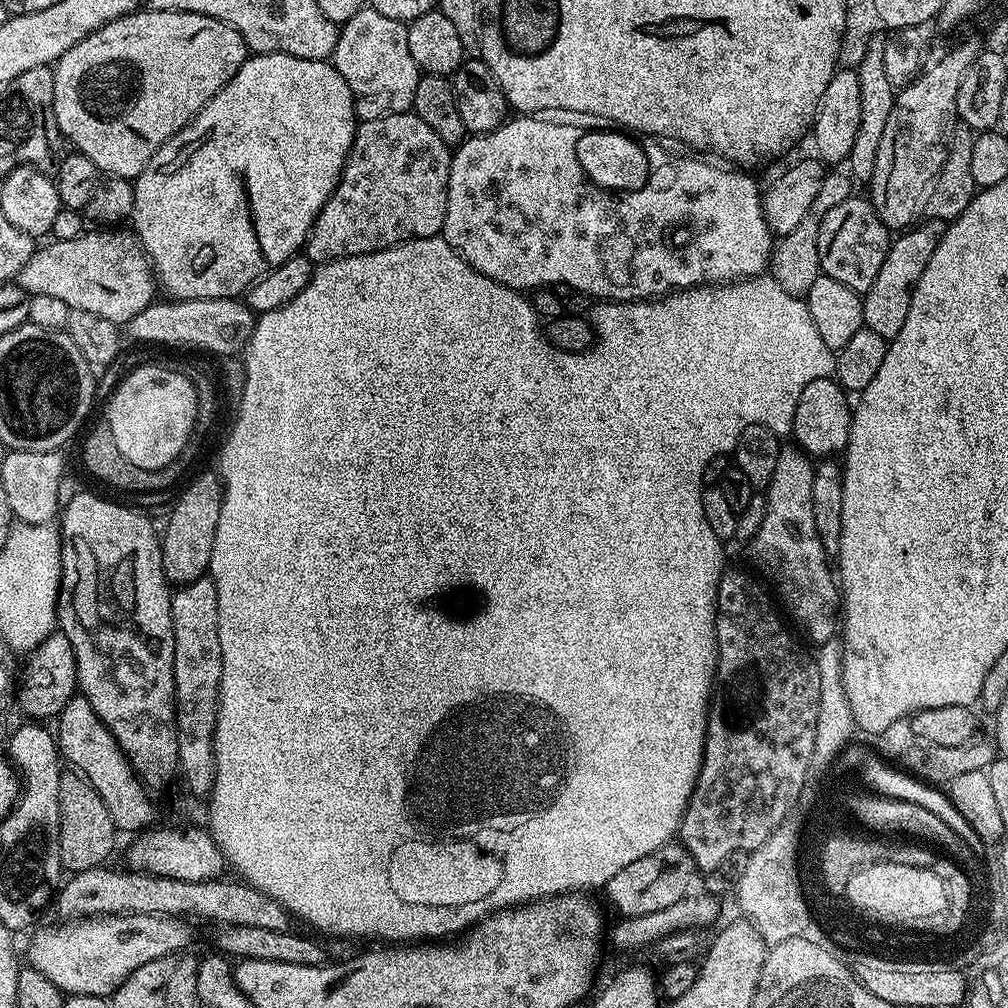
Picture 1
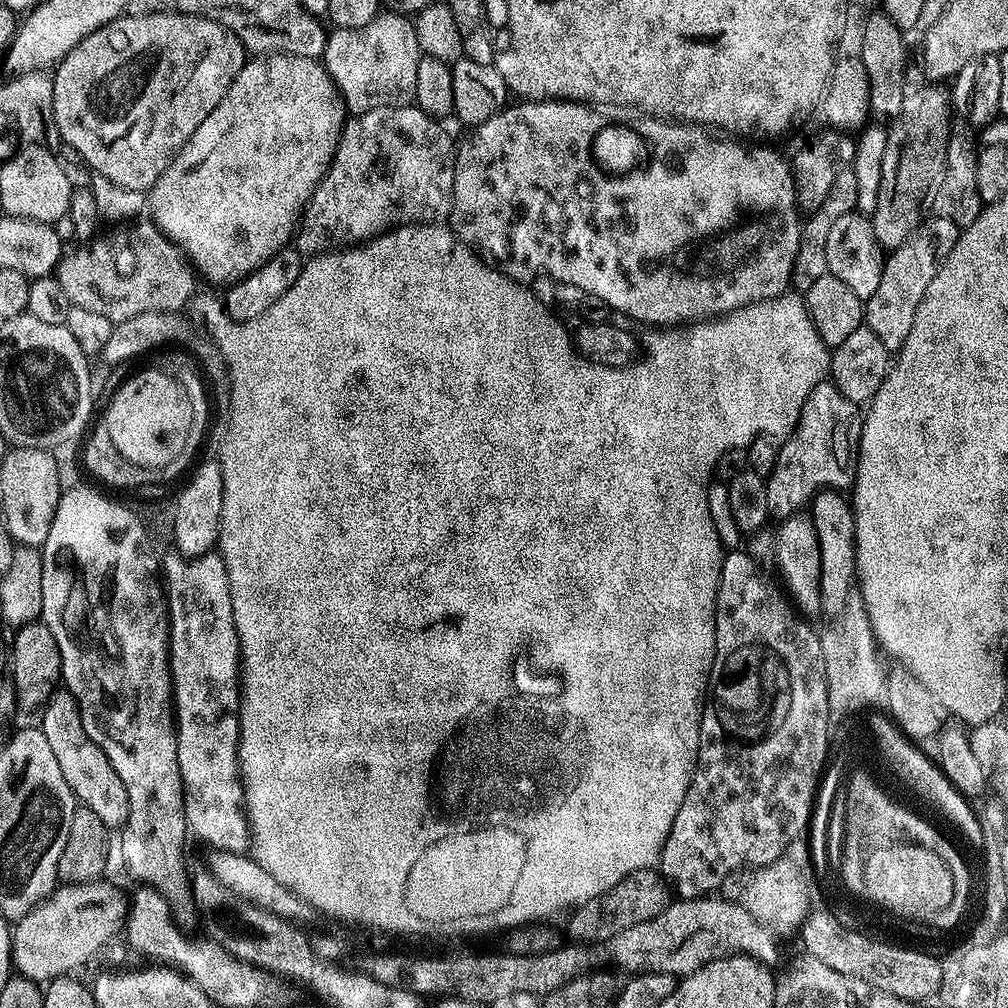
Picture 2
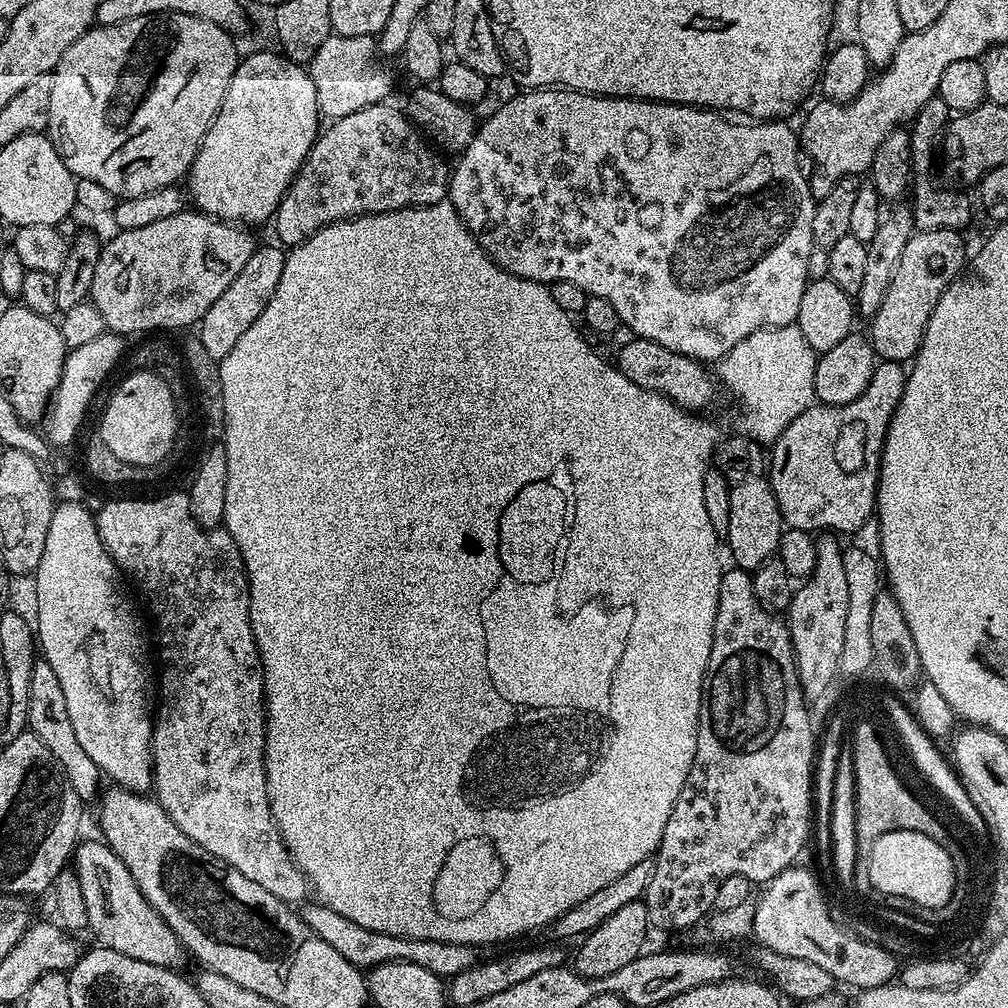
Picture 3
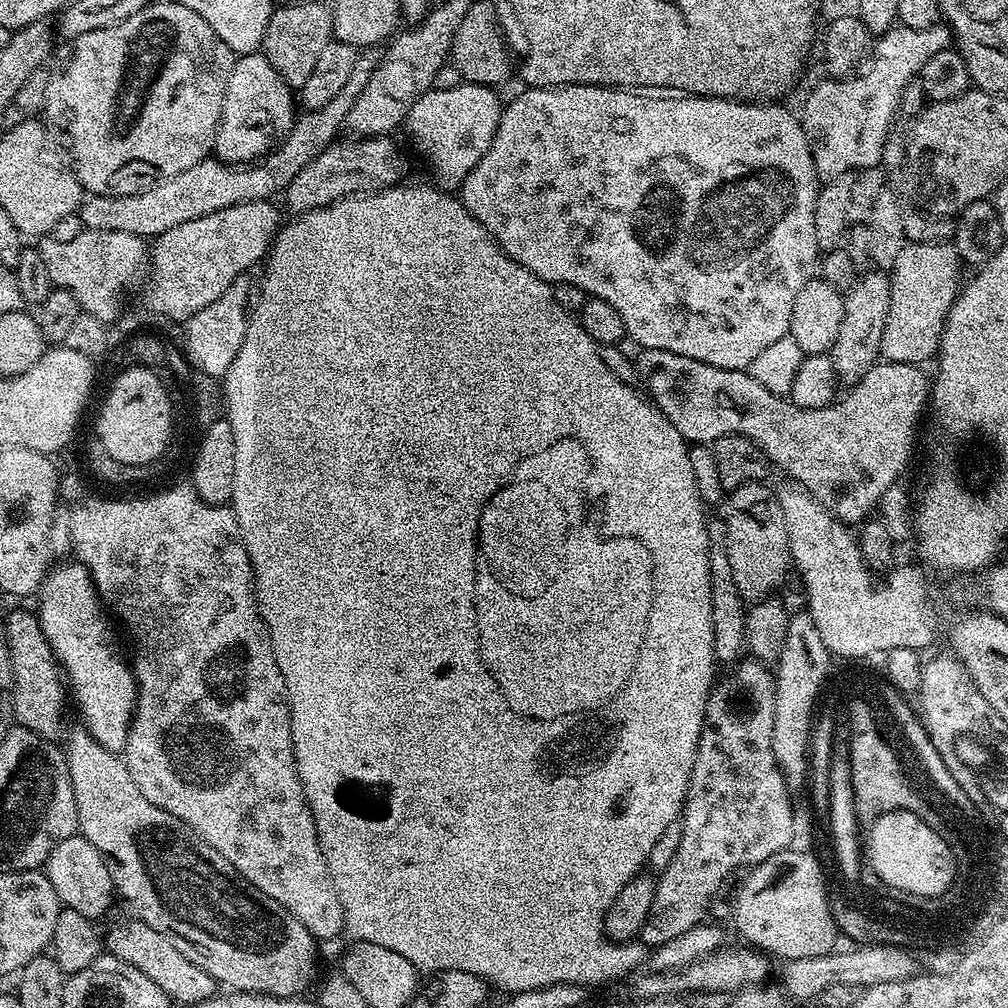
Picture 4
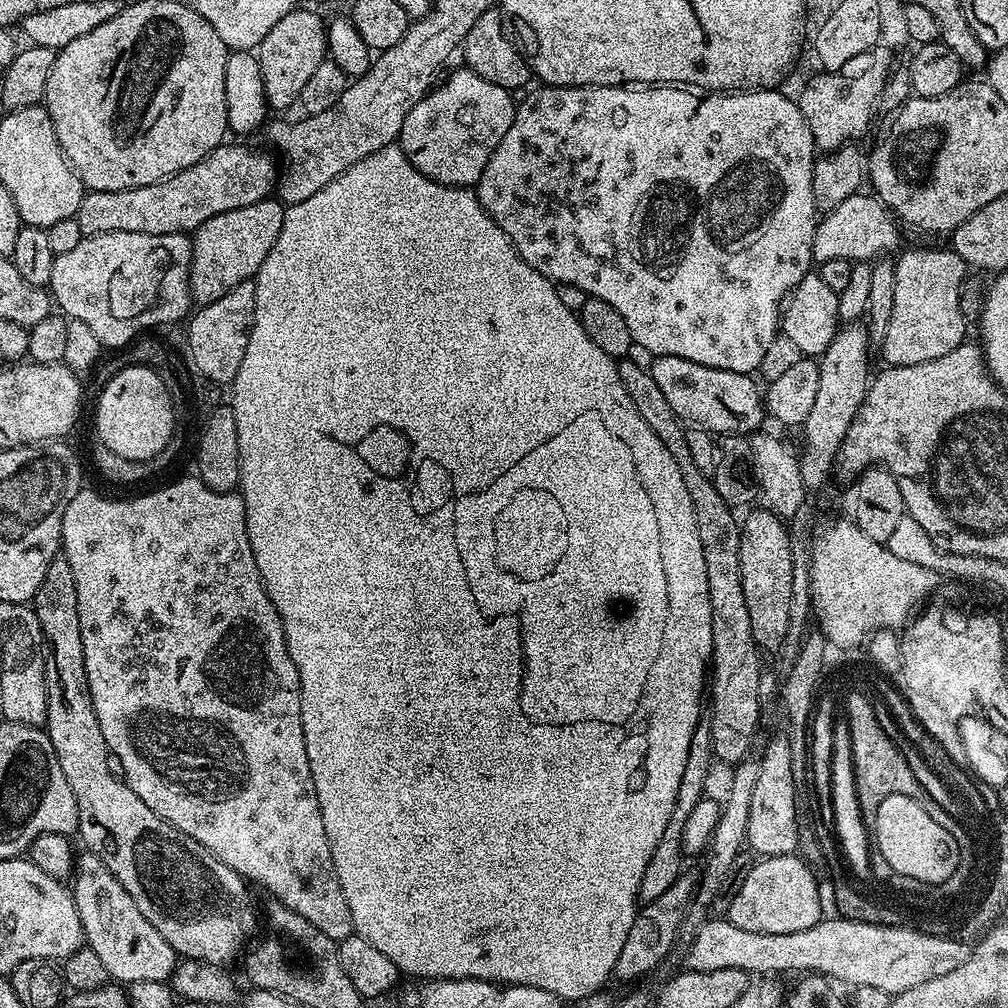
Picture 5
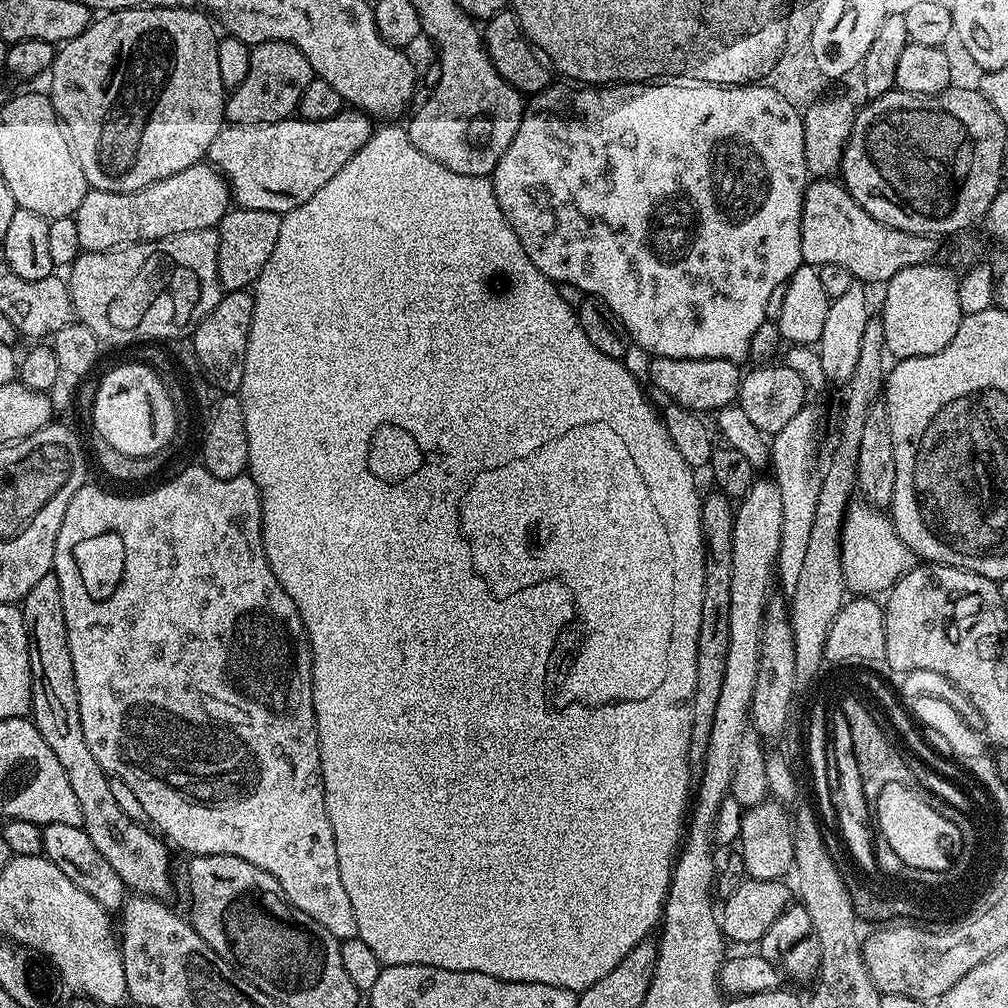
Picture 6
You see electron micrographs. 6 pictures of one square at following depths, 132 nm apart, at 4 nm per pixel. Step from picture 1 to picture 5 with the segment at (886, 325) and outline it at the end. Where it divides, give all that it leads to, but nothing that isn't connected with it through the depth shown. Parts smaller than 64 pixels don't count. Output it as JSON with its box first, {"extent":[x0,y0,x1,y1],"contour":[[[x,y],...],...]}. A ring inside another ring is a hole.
{"extent":[882,246,966,368],"contour":[[[948,246],[903,252],[894,260],[894,311],[882,349],[883,363],[893,368],[934,362],[934,358],[950,354],[950,350],[966,340],[964,308],[960,305],[960,283],[966,271],[962,257]]]}

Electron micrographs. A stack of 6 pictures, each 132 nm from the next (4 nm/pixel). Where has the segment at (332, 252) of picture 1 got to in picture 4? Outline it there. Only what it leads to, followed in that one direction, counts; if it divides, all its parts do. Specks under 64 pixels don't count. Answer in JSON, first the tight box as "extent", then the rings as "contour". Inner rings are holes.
{"extent":[286,135,404,214],"contour":[[[391,135],[362,136],[341,139],[332,144],[310,166],[299,172],[298,178],[290,182],[286,189],[288,208],[292,214],[318,210],[322,206],[330,206],[347,196],[359,196],[370,192],[381,192],[384,188],[395,188],[404,177],[404,156],[398,145],[392,141]]]}

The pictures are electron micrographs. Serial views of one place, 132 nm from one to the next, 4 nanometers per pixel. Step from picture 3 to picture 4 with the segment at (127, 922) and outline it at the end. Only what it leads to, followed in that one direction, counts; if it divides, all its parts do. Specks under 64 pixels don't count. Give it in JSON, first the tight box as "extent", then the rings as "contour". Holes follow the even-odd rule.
{"extent":[42,834,114,922],"contour":[[[77,834],[59,840],[54,850],[50,850],[42,871],[50,886],[54,886],[56,897],[60,899],[63,907],[78,910],[78,914],[93,922],[99,921],[99,916],[107,914],[108,907],[112,904],[112,896],[114,900],[110,870],[106,866],[104,855],[94,850],[94,846],[90,846],[85,836]]]}

